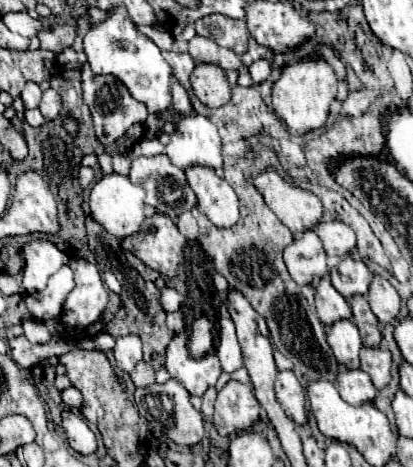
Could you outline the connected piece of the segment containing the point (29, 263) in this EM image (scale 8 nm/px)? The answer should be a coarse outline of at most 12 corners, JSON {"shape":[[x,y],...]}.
{"shape":[[47,239],[19,249],[23,287],[43,291],[69,257]]}

